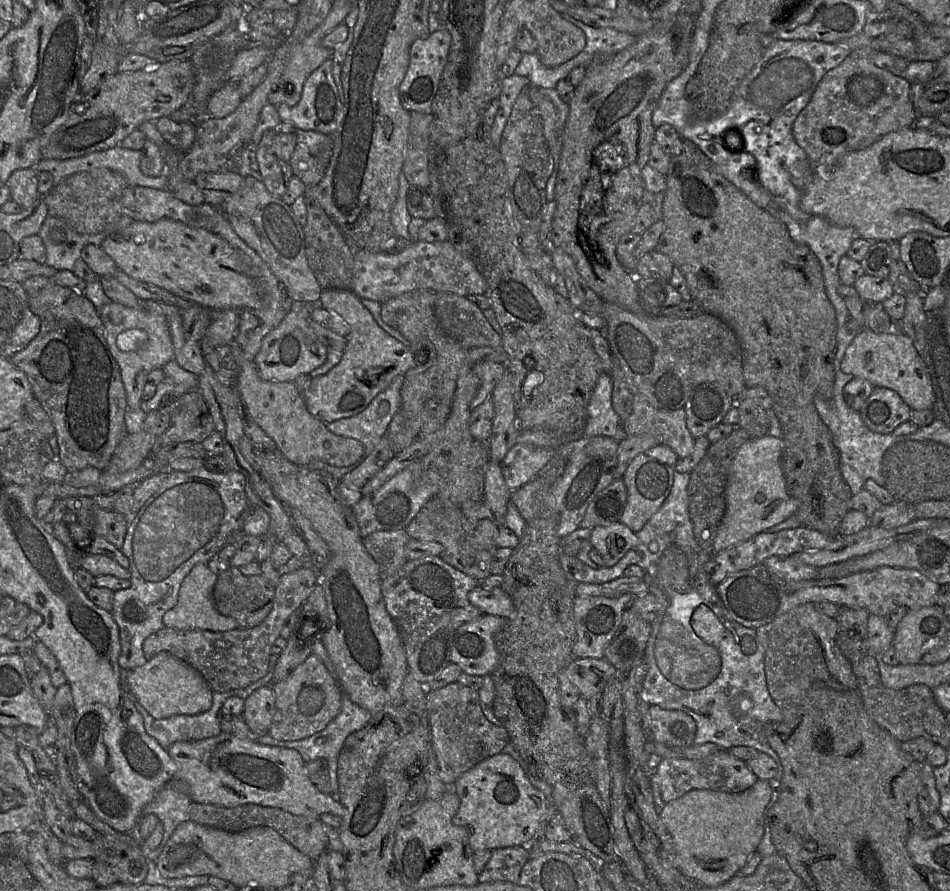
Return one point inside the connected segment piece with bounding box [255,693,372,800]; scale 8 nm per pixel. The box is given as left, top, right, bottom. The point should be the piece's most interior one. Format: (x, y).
(326, 744)

